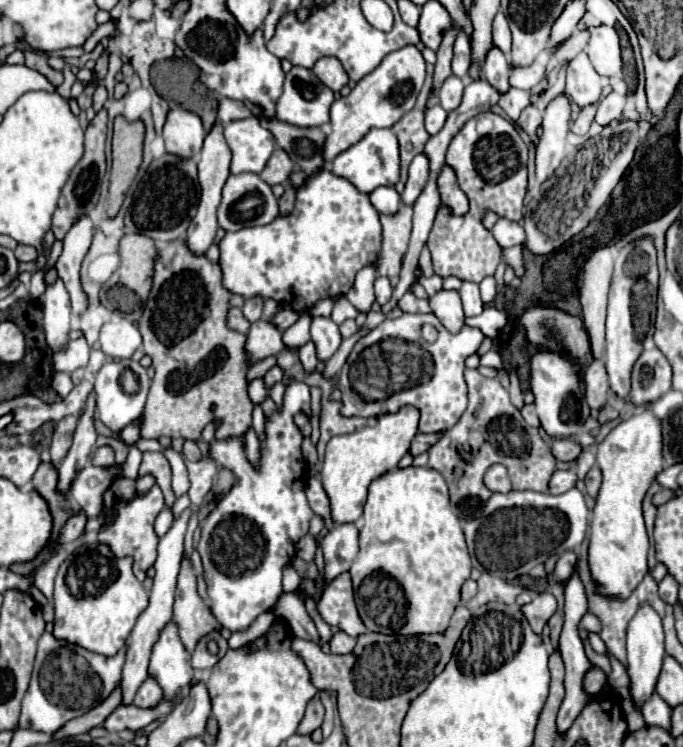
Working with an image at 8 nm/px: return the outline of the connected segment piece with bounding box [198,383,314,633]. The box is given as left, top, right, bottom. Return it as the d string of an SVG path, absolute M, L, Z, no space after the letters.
M304 383L288 385L284 393L284 407L282 411L274 411L274 415L266 421L266 441L260 443L262 451L262 467L260 471L254 471L250 461L246 459L244 445L236 439L224 439L224 441L212 441L210 457L218 461L222 467L234 471L238 477L238 483L230 489L228 495L224 495L222 501L212 509L212 513L202 523L202 539L198 543L198 551L204 563L204 579L208 585L210 595L210 609L214 617L222 623L222 627L234 631L246 629L260 613L266 613L274 609L280 593L282 593L282 569L294 559L296 543L308 533L308 523L314 517L304 489L304 471L306 463L300 451L302 435L298 427L294 425L292 417L298 411L310 413L310 387Z

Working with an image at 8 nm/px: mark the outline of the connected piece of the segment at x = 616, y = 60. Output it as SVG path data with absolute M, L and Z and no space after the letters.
M608 25L592 27L586 53L598 75L604 75L604 77L622 75L620 39L614 27L608 27Z

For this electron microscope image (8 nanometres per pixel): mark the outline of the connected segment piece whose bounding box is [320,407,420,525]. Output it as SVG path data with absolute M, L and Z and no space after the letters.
M404 407L394 415L378 417L378 423L374 427L364 427L356 433L330 439L320 469L320 479L330 499L330 517L334 525L354 523L360 519L370 483L384 473L396 469L398 461L408 453L412 437L418 433L418 419L418 409Z

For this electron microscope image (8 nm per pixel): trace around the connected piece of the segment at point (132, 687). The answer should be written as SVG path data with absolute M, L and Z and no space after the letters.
M186 509L180 519L174 521L172 529L160 539L158 543L158 559L154 563L156 575L154 575L154 585L150 589L150 605L144 609L144 613L138 617L136 627L130 633L130 643L128 643L128 653L126 653L126 663L120 679L120 691L122 691L122 703L120 705L132 705L132 699L140 685L148 677L148 661L150 661L150 649L156 643L156 637L160 629L172 619L172 605L174 605L174 593L176 593L176 577L180 571L180 557L184 553L184 533L186 533L186 523L190 517L190 509Z

